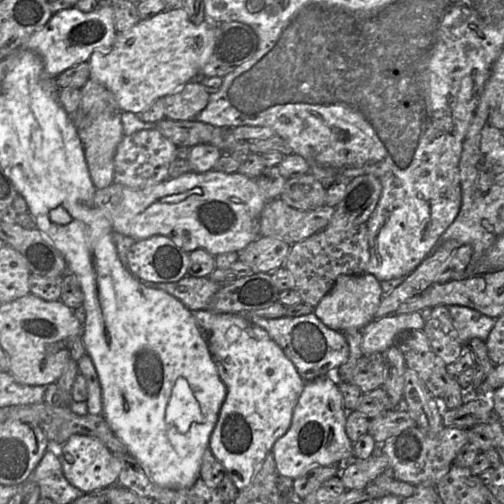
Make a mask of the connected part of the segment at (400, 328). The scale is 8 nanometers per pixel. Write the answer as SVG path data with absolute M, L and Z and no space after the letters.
M421 312L391 314L372 320L362 329L363 354L383 353L389 347L398 344L398 339L403 333L422 330L424 322L425 315Z

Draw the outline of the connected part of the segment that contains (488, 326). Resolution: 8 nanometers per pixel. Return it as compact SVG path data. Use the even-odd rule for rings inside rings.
M451 305L447 307L453 319L453 325L457 330L459 340L463 345L472 338L487 340L490 331L496 323L494 318L465 306Z

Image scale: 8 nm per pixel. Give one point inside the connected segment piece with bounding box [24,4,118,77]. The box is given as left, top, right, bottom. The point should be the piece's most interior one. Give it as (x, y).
(70, 36)

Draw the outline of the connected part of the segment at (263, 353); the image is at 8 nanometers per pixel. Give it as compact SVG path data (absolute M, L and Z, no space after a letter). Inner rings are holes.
M198 310L192 313L206 337L219 377L226 387L226 397L209 437L208 448L222 464L237 489L241 491L250 484L275 442L288 431L295 404L306 382L299 376L282 349L263 329L249 321L246 315L211 310Z

